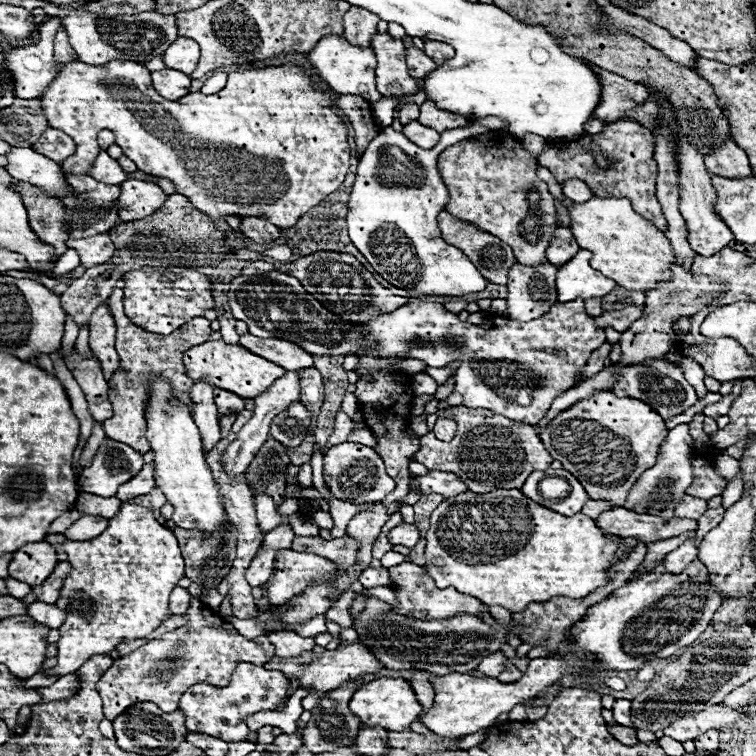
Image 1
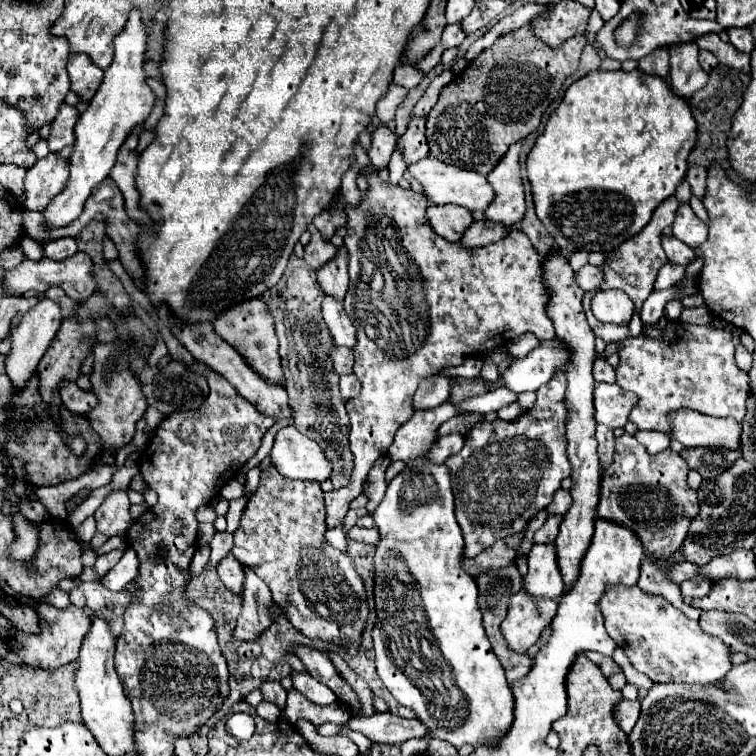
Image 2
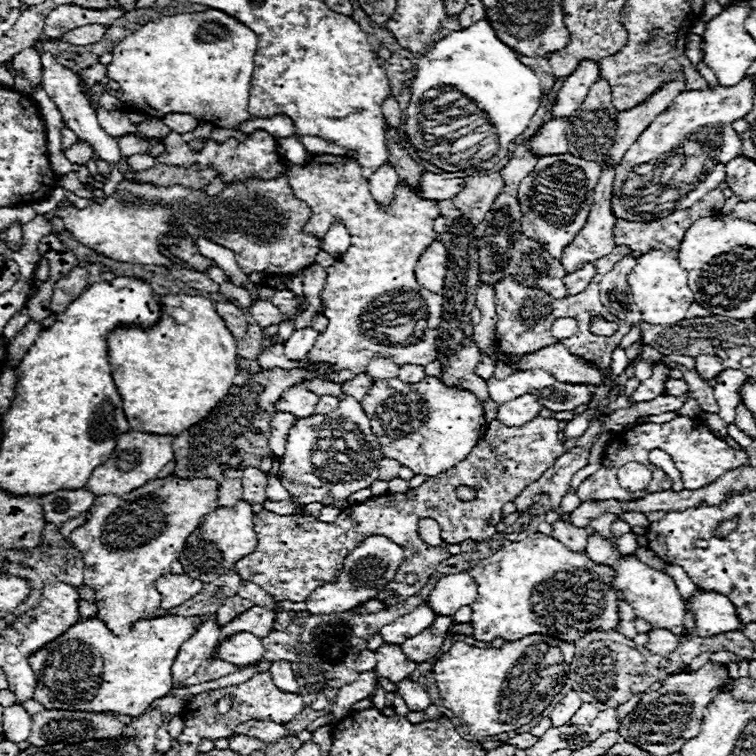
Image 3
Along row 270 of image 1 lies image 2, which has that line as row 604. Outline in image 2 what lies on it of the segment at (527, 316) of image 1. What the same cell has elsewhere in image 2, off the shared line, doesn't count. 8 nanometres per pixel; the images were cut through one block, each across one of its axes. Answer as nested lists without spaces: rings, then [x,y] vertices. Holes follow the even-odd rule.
[[[518,590],[510,598],[508,616],[502,622],[502,634],[514,652],[528,652],[554,618],[556,600],[536,598],[528,590]]]

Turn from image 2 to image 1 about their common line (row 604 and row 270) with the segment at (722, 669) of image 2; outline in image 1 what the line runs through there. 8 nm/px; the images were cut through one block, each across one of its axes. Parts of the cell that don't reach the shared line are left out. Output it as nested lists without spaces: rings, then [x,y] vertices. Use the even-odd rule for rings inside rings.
[[[592,198],[584,204],[574,204],[572,208],[568,208],[568,212],[572,216],[570,230],[576,236],[578,246],[584,250],[590,250],[592,252],[592,266],[596,270],[600,270],[602,274],[606,274],[608,278],[616,280],[618,286],[628,288],[628,290],[636,290],[636,292],[646,292],[646,290],[652,290],[656,284],[668,282],[672,278],[670,266],[676,264],[676,256],[670,246],[670,240],[650,220],[636,214],[626,198]]]

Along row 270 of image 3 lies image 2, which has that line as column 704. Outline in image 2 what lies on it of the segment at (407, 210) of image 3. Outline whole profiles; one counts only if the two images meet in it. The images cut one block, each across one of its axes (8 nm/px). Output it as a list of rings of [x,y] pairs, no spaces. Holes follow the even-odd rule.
[[[669,320],[662,338],[650,338],[642,332],[640,336],[622,340],[618,356],[618,384],[638,396],[630,422],[634,422],[640,430],[658,430],[670,434],[672,426],[668,422],[668,414],[680,408],[720,418],[732,416],[738,422],[746,414],[750,380],[748,374],[736,366],[734,342],[726,328],[710,329],[680,320]]]

